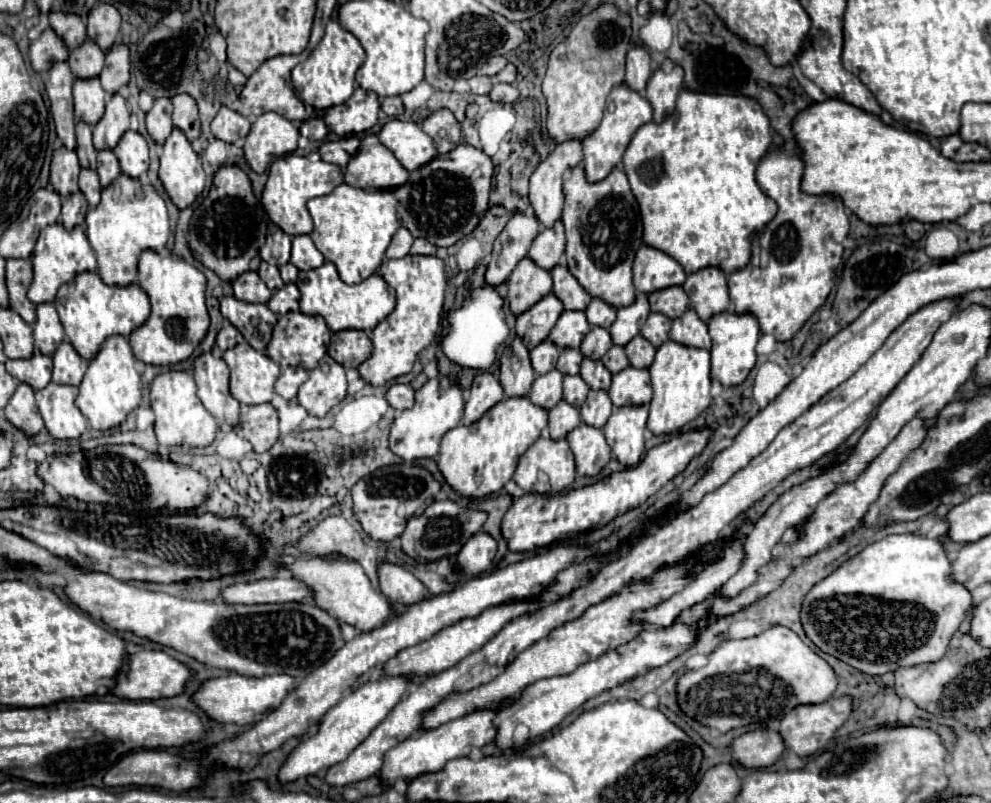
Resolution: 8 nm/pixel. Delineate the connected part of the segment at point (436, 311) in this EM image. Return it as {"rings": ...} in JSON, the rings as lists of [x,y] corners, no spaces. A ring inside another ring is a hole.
{"rings":[[[409,254],[399,260],[385,260],[379,268],[379,274],[397,292],[397,304],[395,310],[383,322],[379,322],[371,332],[373,352],[369,360],[365,360],[357,368],[359,376],[371,386],[383,386],[389,380],[411,372],[417,354],[425,350],[437,334],[443,298],[445,298],[445,284],[447,284],[447,280],[443,278],[445,274],[443,262],[437,256]]]}

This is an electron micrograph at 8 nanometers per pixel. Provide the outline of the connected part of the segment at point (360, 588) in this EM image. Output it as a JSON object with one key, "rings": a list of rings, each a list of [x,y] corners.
{"rings":[[[313,556],[309,560],[297,558],[287,568],[293,572],[293,576],[297,580],[305,582],[313,590],[317,606],[323,608],[325,612],[329,612],[331,616],[339,618],[339,622],[351,624],[351,626],[365,632],[365,630],[371,630],[373,626],[381,626],[381,622],[385,622],[387,618],[393,616],[389,600],[379,596],[373,590],[373,586],[369,584],[369,578],[365,576],[363,568],[357,562],[349,562],[343,558]]]}

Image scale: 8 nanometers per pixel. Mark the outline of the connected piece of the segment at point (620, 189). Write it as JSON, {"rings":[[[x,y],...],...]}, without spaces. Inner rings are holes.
{"rings":[[[583,166],[571,170],[571,178],[563,182],[565,208],[563,224],[567,234],[567,266],[571,274],[589,290],[591,296],[609,298],[613,306],[629,306],[637,290],[631,282],[631,266],[635,252],[643,244],[643,224],[639,204],[631,192],[627,174],[615,166],[607,178],[589,182]]]}

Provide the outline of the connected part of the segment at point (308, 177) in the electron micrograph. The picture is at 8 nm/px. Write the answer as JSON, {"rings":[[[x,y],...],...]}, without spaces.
{"rings":[[[312,152],[307,156],[295,156],[287,154],[277,158],[269,168],[269,178],[263,188],[263,206],[269,214],[269,218],[287,234],[309,234],[313,230],[313,220],[307,210],[307,200],[313,196],[329,194],[335,188],[335,172],[337,172],[337,184],[343,182],[343,172],[339,166],[333,166],[329,162],[323,162],[318,152]]]}

